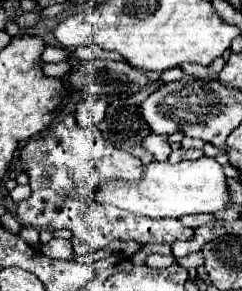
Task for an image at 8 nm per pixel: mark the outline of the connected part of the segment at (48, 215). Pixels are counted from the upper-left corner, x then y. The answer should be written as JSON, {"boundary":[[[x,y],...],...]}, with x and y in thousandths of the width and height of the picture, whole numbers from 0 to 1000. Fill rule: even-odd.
{"boundary":[[[248,412],[231,433],[207,440],[198,467],[165,481],[165,495],[107,495],[83,522],[83,557],[99,570],[99,591],[124,605],[124,646],[132,674],[116,687],[91,687],[66,715],[74,749],[91,770],[116,777],[215,777],[215,784],[281,784],[298,811],[298,845],[314,873],[372,873],[430,845],[446,845],[463,825],[562,825],[579,838],[620,832],[719,832],[719,825],[785,825],[802,790],[752,777],[736,756],[669,749],[628,756],[603,742],[562,742],[512,722],[488,722],[479,708],[413,708],[372,701],[380,667],[405,646],[413,619],[438,612],[512,612],[512,619],[562,619],[579,612],[587,557],[463,502],[405,433],[339,440],[322,426],[281,433],[273,412]]]}

